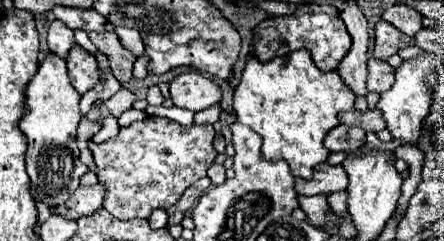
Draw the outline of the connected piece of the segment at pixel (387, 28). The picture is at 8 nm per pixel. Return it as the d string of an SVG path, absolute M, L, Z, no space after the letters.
M380 20L376 24L376 46L374 46L374 58L376 60L386 60L388 56L396 54L400 48L406 48L412 44L414 44L414 38L400 34L400 30L390 26L388 22Z

